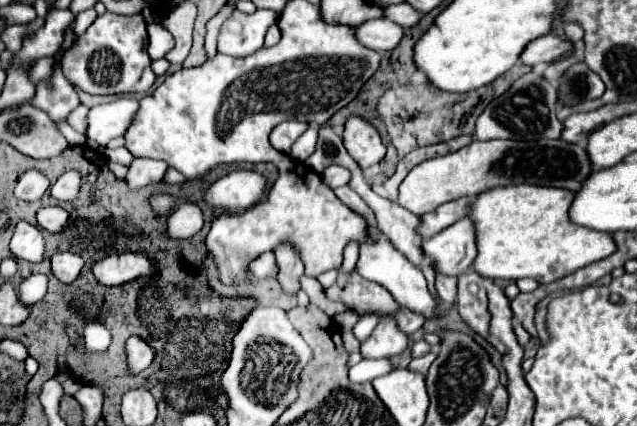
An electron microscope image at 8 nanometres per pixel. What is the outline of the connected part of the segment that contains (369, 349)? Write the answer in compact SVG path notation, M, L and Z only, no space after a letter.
M386 316L374 328L370 338L362 342L364 358L392 358L408 348L408 334L402 332L394 320L394 316Z

